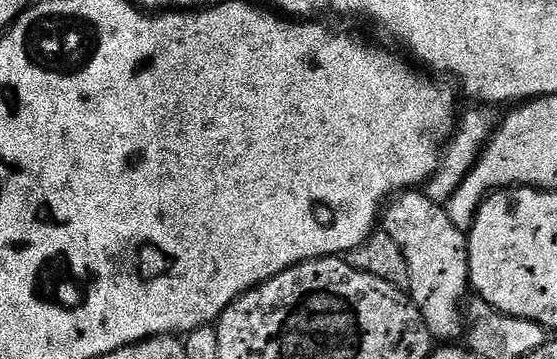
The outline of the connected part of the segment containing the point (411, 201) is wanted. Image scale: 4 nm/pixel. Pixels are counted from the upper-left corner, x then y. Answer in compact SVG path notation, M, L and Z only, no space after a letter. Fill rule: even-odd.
M403 191L390 198L389 204L381 213L382 232L388 233L401 247L405 255L405 263L409 267L409 279L406 288L417 311L425 319L432 338L447 343L450 337L462 338L465 333L465 313L463 296L469 293L471 272L469 271L469 251L467 250L467 233L451 217L450 212L442 204L427 197L423 191Z

